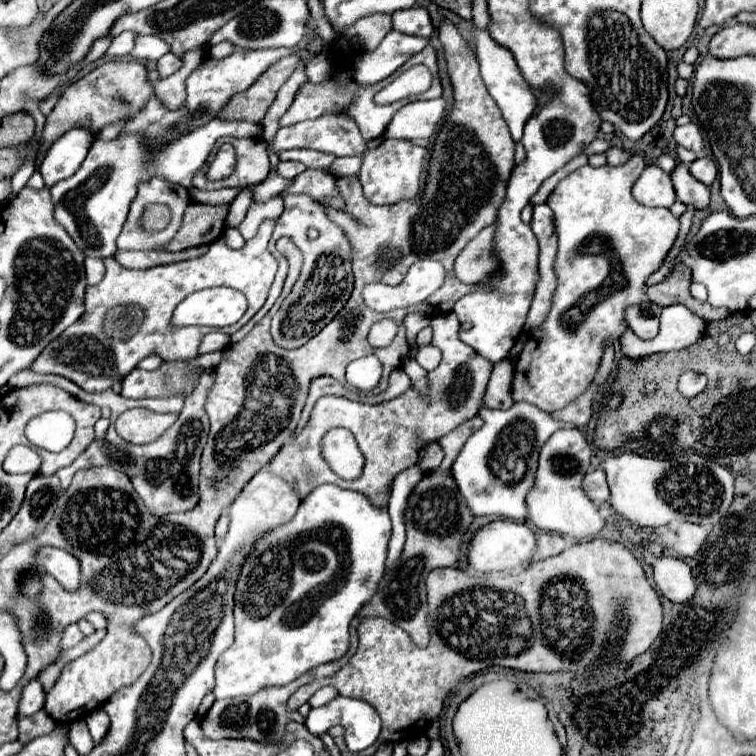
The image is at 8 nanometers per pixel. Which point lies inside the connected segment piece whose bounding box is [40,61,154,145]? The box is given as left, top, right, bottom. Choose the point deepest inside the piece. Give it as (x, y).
(117, 89)

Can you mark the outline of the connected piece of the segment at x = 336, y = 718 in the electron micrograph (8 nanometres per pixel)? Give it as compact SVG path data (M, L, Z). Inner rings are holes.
M338 695L324 707L310 709L304 725L312 735L322 735L330 727L342 725L346 747L350 751L364 751L378 739L382 721L378 713L362 699Z

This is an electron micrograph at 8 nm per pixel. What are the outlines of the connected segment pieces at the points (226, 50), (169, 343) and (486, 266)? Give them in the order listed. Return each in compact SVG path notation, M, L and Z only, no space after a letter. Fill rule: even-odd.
M223 41L215 46L210 47L208 52L210 57L208 58L221 59L231 55L233 52L234 46L228 41Z
M266 221L256 233L254 239L246 241L242 249L230 249L224 239L218 239L210 245L210 251L202 257L180 261L180 263L168 263L160 267L150 269L124 269L120 267L114 257L104 259L106 275L98 285L86 287L86 311L84 315L70 325L56 341L52 341L40 357L30 365L34 373L52 373L62 375L70 381L74 381L84 391L104 391L112 387L114 381L126 377L138 361L144 357L156 353L162 357L162 361L178 361L178 359L192 359L198 357L198 347L204 339L204 335L212 333L214 329L206 326L172 327L172 313L176 305L192 295L194 291L206 289L206 287L232 287L246 295L248 299L248 311L240 319L240 327L252 319L252 315L264 305L268 297L268 289L274 281L278 261L268 251L268 239L272 235L276 221ZM114 305L140 305L146 311L144 323L140 325L138 333L128 339L110 339L102 331L102 317L106 309Z
M494 225L482 229L456 257L454 263L454 275L462 283L476 283L482 281L486 275L490 275L496 269L496 261L492 261L492 243Z

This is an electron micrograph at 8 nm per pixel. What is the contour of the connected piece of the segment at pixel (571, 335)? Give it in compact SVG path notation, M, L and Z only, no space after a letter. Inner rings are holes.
M632 155L624 165L618 167L584 165L562 179L550 193L546 203L556 215L558 287L544 325L536 333L530 333L530 341L526 341L518 357L512 385L514 401L532 401L532 397L558 397L570 403L572 397L580 395L592 381L604 345L626 331L628 325L624 321L624 307L644 299L644 281L660 267L680 227L678 219L668 209L650 209L634 201L632 185L644 167L646 163L640 155Z

